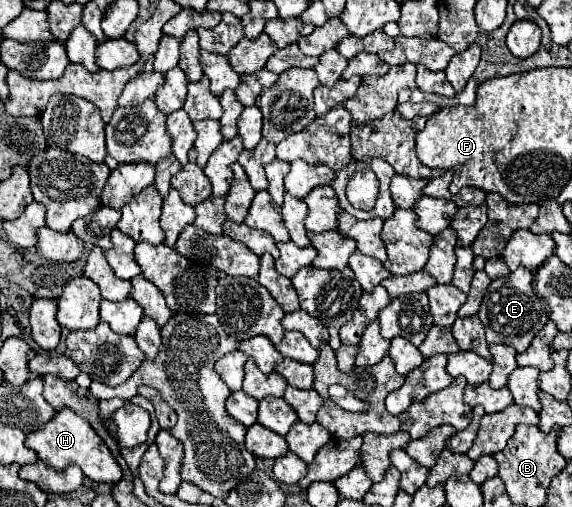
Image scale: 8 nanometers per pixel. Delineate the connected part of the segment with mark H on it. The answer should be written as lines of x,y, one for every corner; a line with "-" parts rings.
61,408
55,412
55,416
45,422
41,428
37,428
35,432
31,432
25,440
27,448
35,450
39,460
47,466
53,466
57,470
63,470
67,464
75,464
83,470
83,474
89,480
95,482
107,482
113,484
115,480
119,480
121,468
115,462
113,454
109,452
109,448
105,446
105,442
95,434
95,430
89,426
89,422
85,418
81,418
77,412
73,412
71,408

